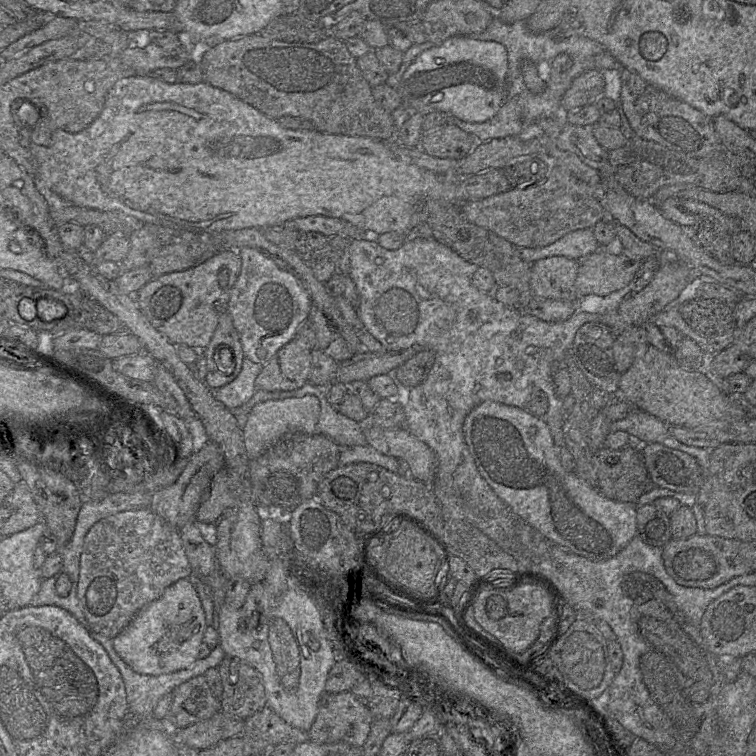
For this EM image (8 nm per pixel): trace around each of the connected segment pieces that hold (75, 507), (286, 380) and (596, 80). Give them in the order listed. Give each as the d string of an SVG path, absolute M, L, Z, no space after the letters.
M18 461L17 469L29 486L48 529L56 536L59 548L65 546L73 536L77 516L82 506L78 487L63 474L36 462Z
M296 338L283 346L263 366L255 380L256 390L292 391L309 381L314 349Z
M587 70L572 80L560 105L566 111L590 104L594 105L595 100L603 94L603 89L604 78L601 70Z

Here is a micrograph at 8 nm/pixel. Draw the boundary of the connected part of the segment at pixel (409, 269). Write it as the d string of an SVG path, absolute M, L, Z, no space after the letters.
M363 236L362 239L352 239L350 243L350 272L349 276L355 284L356 290L359 295L359 304L357 305L357 314L367 329L367 331L377 340L386 351L399 351L406 350L413 346L421 346L425 350L430 350L435 354L435 362L431 368L431 376L433 380L427 383L420 392L420 405L422 401L428 403L429 414L428 419L433 419L431 431L441 432L441 441L446 443L446 446L450 446L455 449L455 455L460 457L462 463L467 465L482 483L485 483L485 479L480 475L474 459L469 451L469 448L465 442L463 434L463 423L467 415L479 404L485 401L493 401L497 403L503 403L509 406L515 406L519 408L525 408L530 396L534 391L543 391L545 388L553 390L553 381L550 375L550 367L554 361L564 360L568 352L571 351L575 334L577 330L587 322L600 322L608 326L614 334L619 334L619 313L617 310L609 311L605 314L592 314L582 311L576 311L571 317L561 322L546 322L532 315L525 315L519 312L514 307L509 307L498 302L493 292L482 292L476 288L471 281L473 273L477 270L477 265L469 263L461 258L456 252L449 247L431 239L425 239L420 237L410 237L407 241L397 250L387 250L381 247L374 236Z

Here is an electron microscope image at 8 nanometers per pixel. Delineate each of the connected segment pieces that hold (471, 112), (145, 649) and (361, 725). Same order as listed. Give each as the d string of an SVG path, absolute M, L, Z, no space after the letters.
M454 36L420 53L404 72L397 90L402 106L423 116L429 112L441 112L465 122L479 123L492 118L506 102L507 72L508 55L502 44L468 36Z
M182 578L167 587L158 599L139 610L113 638L113 646L117 654L137 673L172 673L189 667L198 659L206 627L205 612L192 578Z
M324 693L320 702L317 716L308 731L309 741L319 744L346 742L356 748L362 748L370 732L374 717L367 706L351 693Z

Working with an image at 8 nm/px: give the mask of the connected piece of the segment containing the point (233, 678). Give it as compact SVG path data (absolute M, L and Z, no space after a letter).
M225 655L217 668L223 686L222 712L245 720L267 705L261 675L250 664Z

